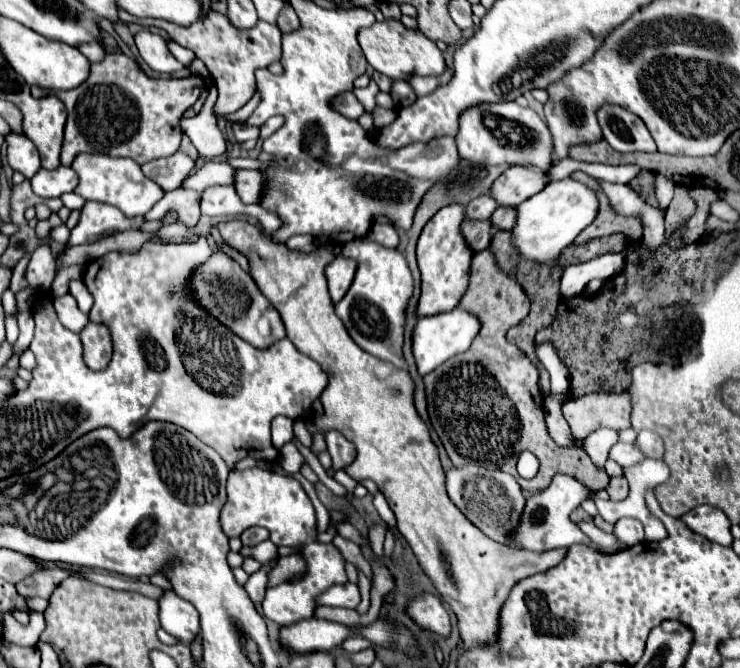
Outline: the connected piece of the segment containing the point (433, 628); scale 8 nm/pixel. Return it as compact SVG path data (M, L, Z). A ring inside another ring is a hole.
M424 593L420 597L416 597L410 607L408 607L408 615L424 629L430 631L434 635L448 635L450 633L450 619L448 619L448 611L442 605L440 597Z

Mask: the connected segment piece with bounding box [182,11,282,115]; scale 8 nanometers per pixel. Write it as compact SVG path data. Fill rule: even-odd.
M210 11L210 15L204 21L196 21L184 29L186 29L186 39L182 47L194 51L194 55L206 63L212 75L212 81L218 89L214 115L230 115L242 109L256 91L254 71L268 67L274 61L280 61L282 33L278 27L270 23L258 21L256 27L242 31L242 29L232 27L226 15Z

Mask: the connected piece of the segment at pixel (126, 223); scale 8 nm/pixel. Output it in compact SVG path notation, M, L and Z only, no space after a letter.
M88 201L80 213L80 225L76 225L70 233L70 241L94 241L118 231L138 229L142 223L142 217L130 219L112 205Z

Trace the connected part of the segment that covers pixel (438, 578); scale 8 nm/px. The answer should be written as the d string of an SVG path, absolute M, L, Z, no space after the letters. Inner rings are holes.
M238 219L220 223L218 231L226 245L238 249L248 259L252 279L280 313L294 347L318 361L328 373L330 383L320 395L324 414L319 419L308 420L306 427L312 433L338 429L356 445L358 457L346 467L346 473L356 481L372 479L386 497L396 517L396 529L408 541L424 575L432 581L442 601L448 603L458 617L458 631L462 637L458 649L496 641L498 613L512 587L524 577L556 567L566 557L568 549L544 553L504 549L474 527L450 501L438 447L414 407L412 377L362 351L334 313L324 275L324 267L334 259L334 253L324 247L318 247L312 253L292 251L284 243L272 241L272 237L264 235L248 221ZM380 365L390 371L386 377L378 375L376 369Z

